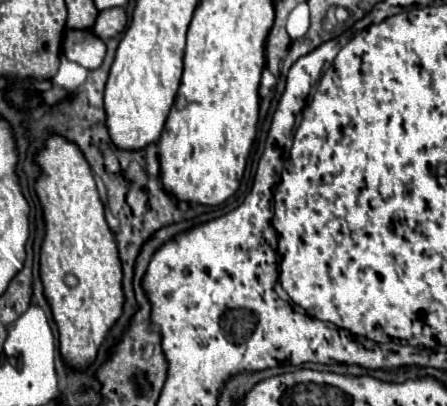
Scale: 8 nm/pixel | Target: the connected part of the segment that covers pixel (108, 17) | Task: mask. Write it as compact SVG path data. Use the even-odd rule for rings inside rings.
M107 8L99 12L91 32L105 40L105 38L113 38L119 32L123 32L125 26L127 26L127 12L123 8Z

